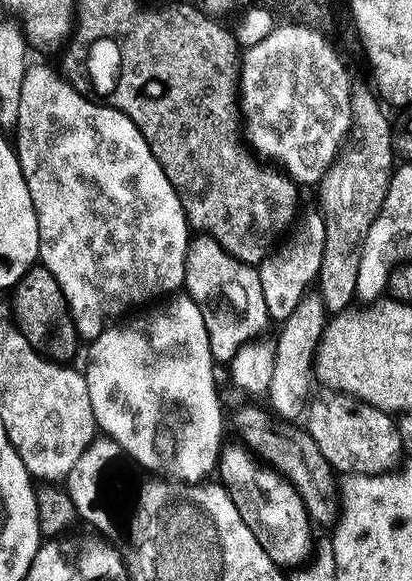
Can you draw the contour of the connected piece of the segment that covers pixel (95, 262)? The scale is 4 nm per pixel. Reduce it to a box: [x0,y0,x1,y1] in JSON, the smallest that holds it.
[17,65,192,341]

